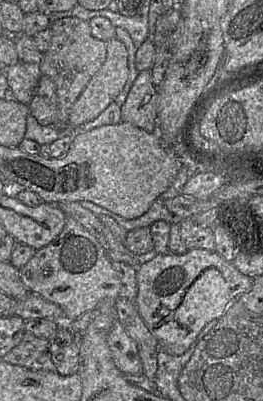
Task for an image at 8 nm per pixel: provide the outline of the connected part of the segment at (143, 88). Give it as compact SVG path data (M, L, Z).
M150 70L139 72L121 106L122 122L130 123L146 132L154 132L157 128L157 93Z

